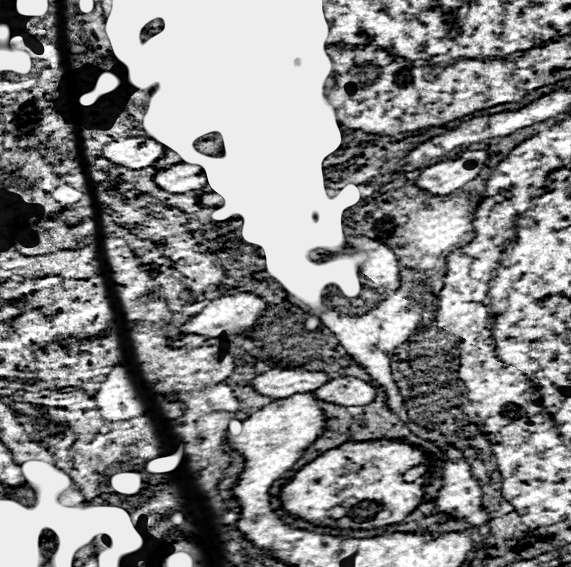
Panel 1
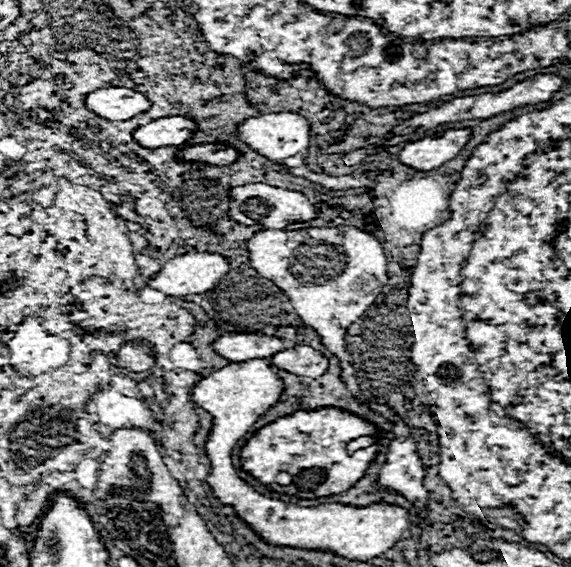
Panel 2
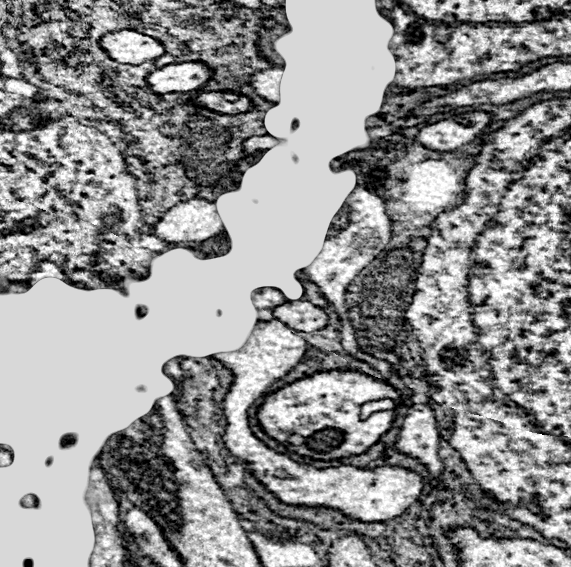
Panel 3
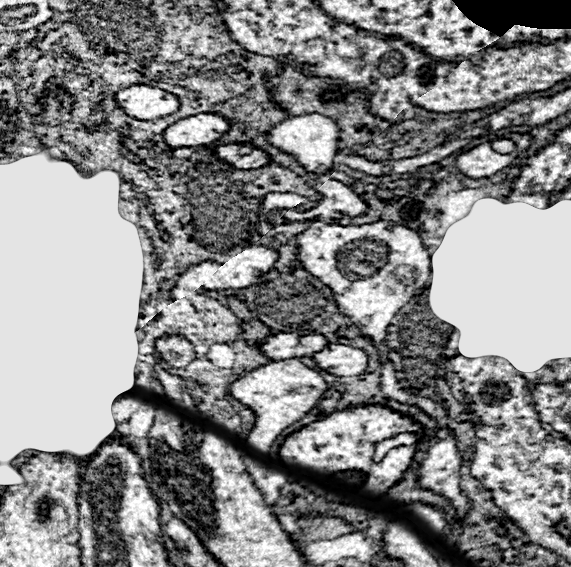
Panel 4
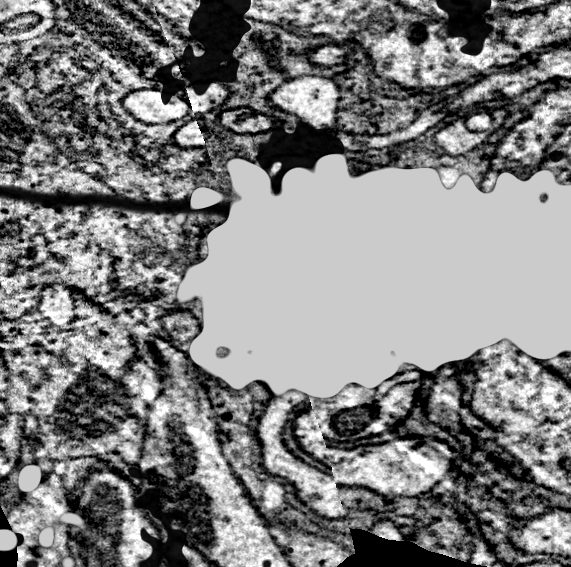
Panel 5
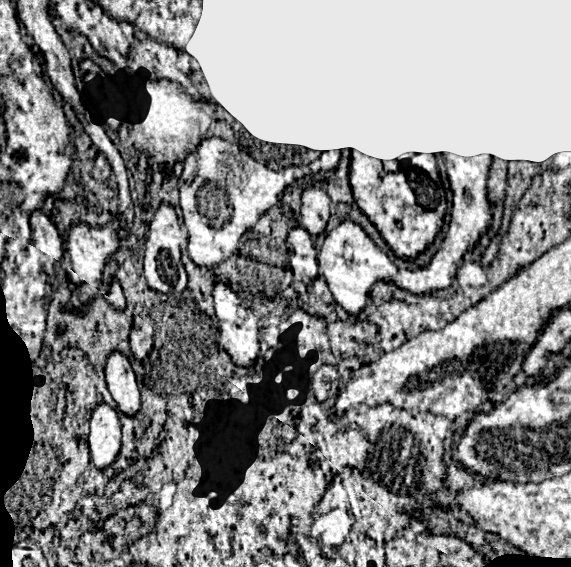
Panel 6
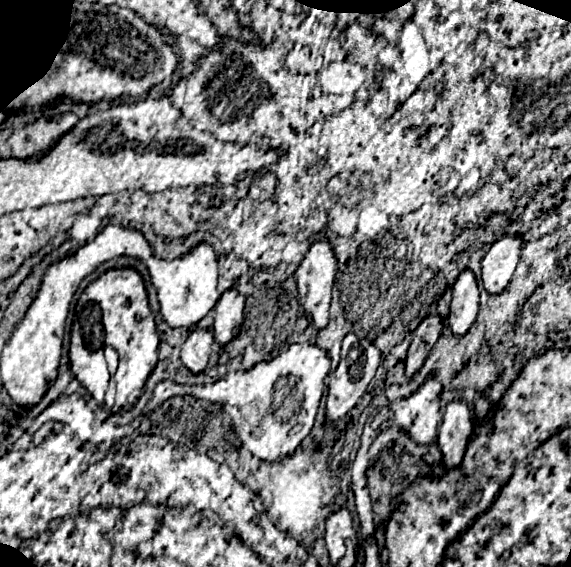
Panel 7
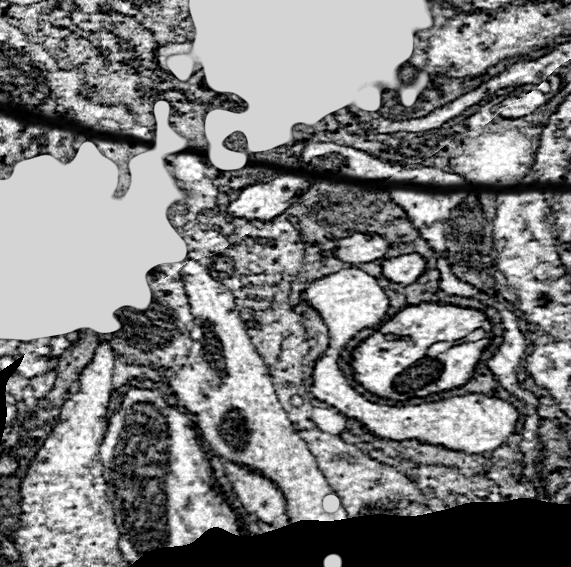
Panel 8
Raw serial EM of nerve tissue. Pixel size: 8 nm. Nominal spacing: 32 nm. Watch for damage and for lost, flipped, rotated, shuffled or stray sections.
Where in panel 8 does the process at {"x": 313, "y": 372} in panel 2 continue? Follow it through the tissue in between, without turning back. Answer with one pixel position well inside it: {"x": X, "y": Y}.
{"x": 404, "y": 270}

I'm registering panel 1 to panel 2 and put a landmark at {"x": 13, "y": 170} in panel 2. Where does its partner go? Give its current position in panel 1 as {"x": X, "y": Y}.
{"x": 75, "y": 217}

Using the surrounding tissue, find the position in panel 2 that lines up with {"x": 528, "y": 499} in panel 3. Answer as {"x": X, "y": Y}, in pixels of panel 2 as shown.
{"x": 508, "y": 505}

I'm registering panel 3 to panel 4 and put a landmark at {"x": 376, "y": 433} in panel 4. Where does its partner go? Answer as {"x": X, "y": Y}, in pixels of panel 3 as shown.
{"x": 361, "y": 394}

